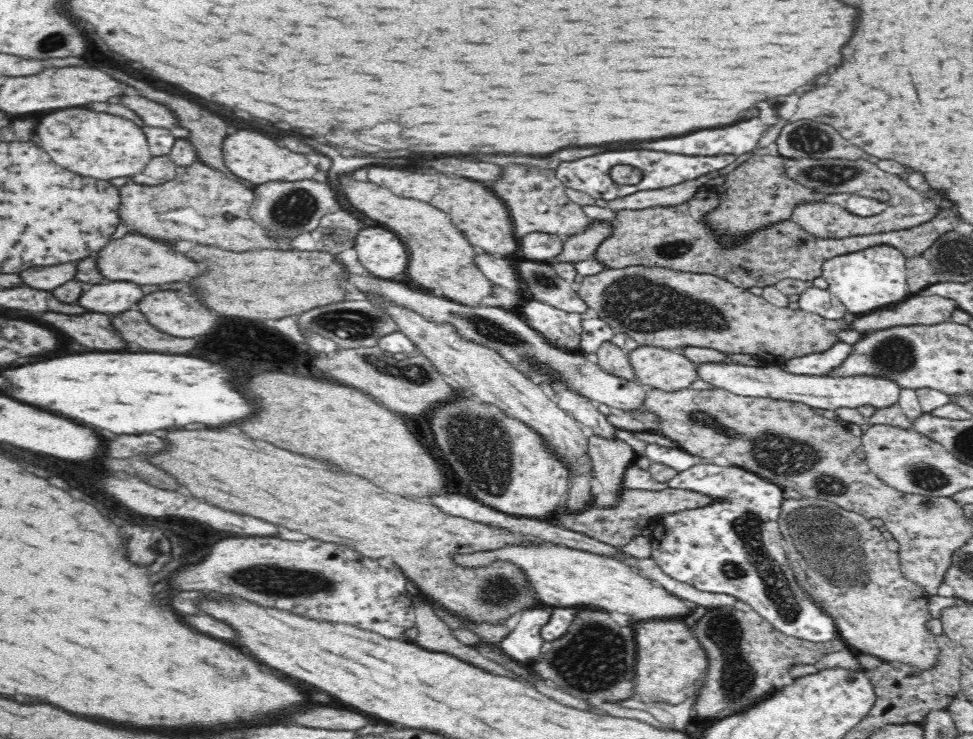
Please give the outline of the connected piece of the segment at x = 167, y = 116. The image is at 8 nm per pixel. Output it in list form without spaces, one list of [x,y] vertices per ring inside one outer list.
[[[122,96],[120,102],[130,108],[132,112],[136,112],[144,124],[154,126],[154,128],[166,128],[173,130],[180,127],[177,118],[173,115],[171,110],[168,110],[163,104],[156,104],[148,98],[142,96]]]

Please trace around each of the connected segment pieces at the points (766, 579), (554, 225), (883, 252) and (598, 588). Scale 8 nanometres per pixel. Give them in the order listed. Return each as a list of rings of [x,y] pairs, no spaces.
[[[704,461],[683,470],[666,484],[670,488],[686,489],[705,494],[713,500],[709,505],[674,511],[665,514],[650,537],[651,556],[655,563],[670,578],[685,582],[698,590],[729,594],[752,606],[752,610],[762,616],[776,631],[787,637],[806,640],[812,643],[832,642],[840,639],[834,621],[811,600],[809,594],[802,590],[789,565],[784,548],[784,539],[777,520],[781,513],[783,488],[762,478],[756,473],[742,470],[737,466],[718,466]]]
[[[524,164],[504,166],[502,176],[492,184],[492,192],[508,208],[513,220],[513,235],[517,238],[531,232],[557,234],[564,238],[578,234],[593,222],[578,204],[567,198],[565,188],[565,184],[557,179],[554,170],[530,168]]]
[[[894,246],[866,247],[826,259],[822,266],[822,277],[828,282],[827,289],[843,302],[847,311],[859,316],[876,309],[889,308],[910,294],[908,284],[904,282],[907,278],[906,259],[902,251]]]
[[[537,541],[533,545],[506,545],[496,550],[452,555],[452,560],[463,568],[490,566],[496,560],[515,564],[524,574],[527,586],[544,606],[576,607],[591,606],[608,613],[617,612],[646,621],[678,616],[696,616],[700,612],[693,604],[671,594],[654,581],[644,578],[622,559],[610,555]]]

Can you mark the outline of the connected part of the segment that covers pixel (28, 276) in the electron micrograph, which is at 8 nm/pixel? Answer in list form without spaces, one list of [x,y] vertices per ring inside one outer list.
[[[60,264],[60,266],[42,266],[42,268],[28,268],[20,274],[22,282],[38,288],[38,290],[54,290],[64,282],[72,280],[76,272],[74,264]]]

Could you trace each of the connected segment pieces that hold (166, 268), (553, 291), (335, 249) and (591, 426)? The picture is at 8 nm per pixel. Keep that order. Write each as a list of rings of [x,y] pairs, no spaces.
[[[127,233],[128,236],[110,242],[104,250],[98,252],[98,268],[100,274],[106,276],[108,280],[126,280],[134,284],[164,284],[164,282],[178,282],[184,278],[194,278],[202,272],[200,264],[194,264],[186,260],[184,256],[176,254],[174,250],[168,250],[164,244],[158,244],[146,236],[136,236]]]
[[[519,261],[516,272],[528,298],[566,312],[582,314],[587,309],[587,304],[570,287],[568,281],[556,274],[551,263]]]
[[[339,208],[322,216],[318,226],[310,233],[317,251],[335,255],[348,248],[353,248],[356,236],[362,227],[358,218]]]
[[[554,379],[550,384],[554,394],[558,396],[557,404],[562,410],[577,422],[588,433],[606,437],[606,439],[616,439],[617,428],[609,422],[604,414],[597,409],[597,404],[584,395],[572,389],[568,389],[566,383],[560,379]]]

